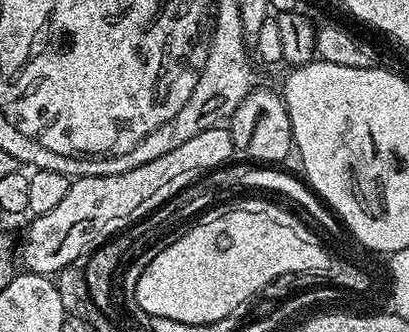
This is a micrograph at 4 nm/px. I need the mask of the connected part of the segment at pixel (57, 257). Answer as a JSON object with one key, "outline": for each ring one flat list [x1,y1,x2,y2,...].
{"outline":[[215,127,192,135,172,151,120,175,92,175,75,177,70,182,68,195,48,215,34,217,26,229,26,238,20,241,20,261,31,273,57,275,67,265,73,265,78,256,105,244,123,230,145,220,180,191,196,182,206,173,225,166,235,156,229,128]]}

